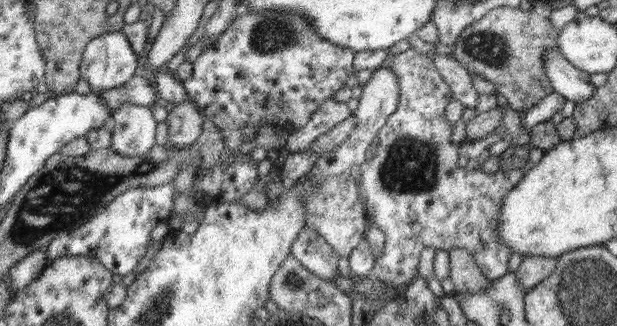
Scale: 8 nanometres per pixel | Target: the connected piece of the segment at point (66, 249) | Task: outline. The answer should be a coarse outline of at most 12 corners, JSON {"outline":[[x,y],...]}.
{"outline":[[171,181],[117,195],[47,244],[48,262],[96,258],[136,270],[172,215]]}

